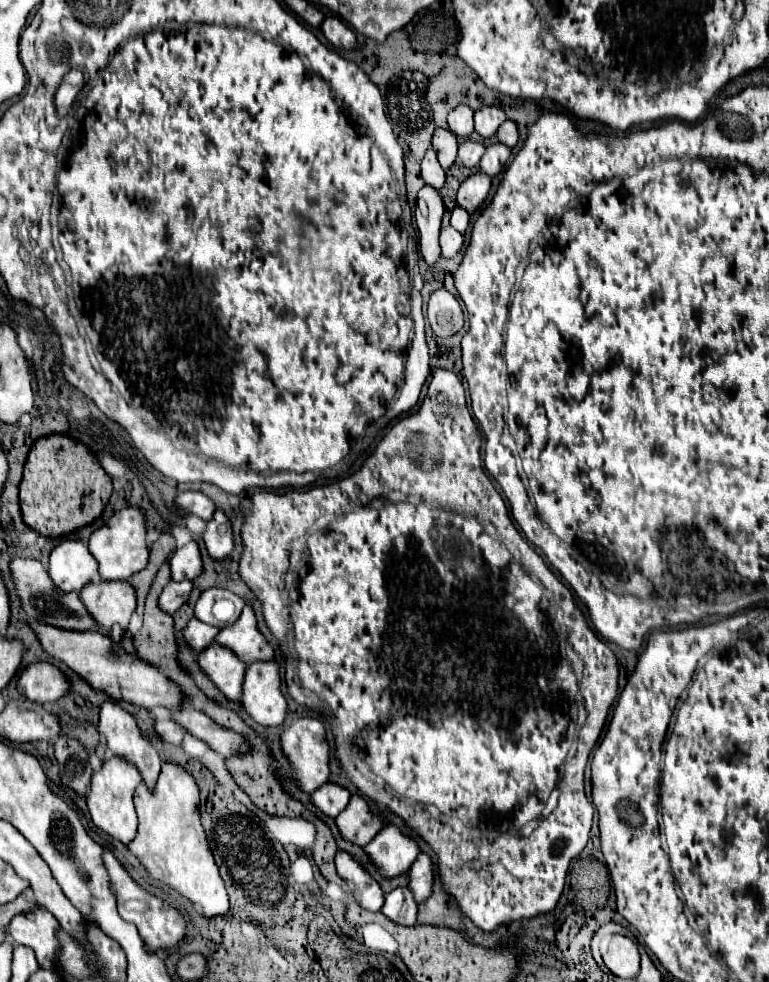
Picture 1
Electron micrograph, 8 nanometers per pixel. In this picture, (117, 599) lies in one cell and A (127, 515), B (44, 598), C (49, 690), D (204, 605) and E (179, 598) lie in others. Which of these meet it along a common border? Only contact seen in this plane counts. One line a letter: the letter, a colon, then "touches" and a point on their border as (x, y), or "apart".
A: touches (113, 580)
B: touches (87, 610)
C: apart
D: apart
E: apart

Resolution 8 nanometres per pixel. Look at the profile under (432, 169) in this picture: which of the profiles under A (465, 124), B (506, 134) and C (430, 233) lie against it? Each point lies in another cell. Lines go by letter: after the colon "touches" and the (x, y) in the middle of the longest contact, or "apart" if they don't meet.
A: apart
B: apart
C: touches (432, 186)

